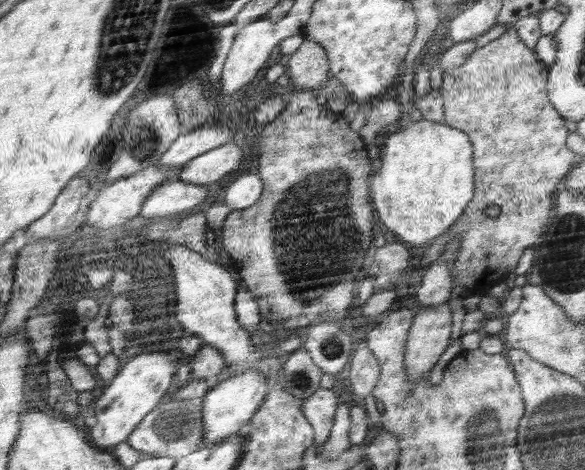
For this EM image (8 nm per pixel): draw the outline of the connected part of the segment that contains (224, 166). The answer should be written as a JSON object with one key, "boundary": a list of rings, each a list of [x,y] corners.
{"boundary":[[[230,141],[185,163],[178,179],[198,185],[212,185],[236,170],[242,159],[242,149]]]}

